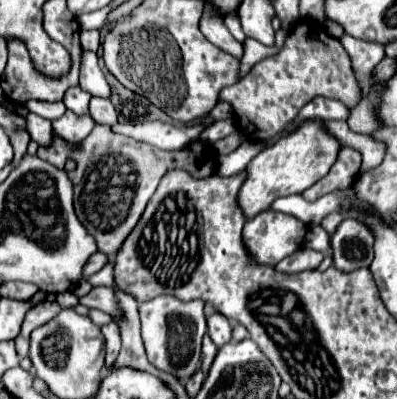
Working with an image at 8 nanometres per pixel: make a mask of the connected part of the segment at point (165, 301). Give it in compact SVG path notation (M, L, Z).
M155 297L147 303L139 305L141 315L141 337L145 343L147 359L161 371L179 377L179 381L187 381L191 373L197 371L197 363L201 359L201 341L207 333L207 323L203 315L203 301L181 301L177 297Z

